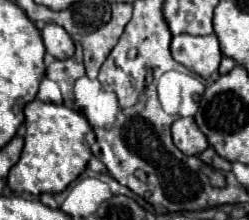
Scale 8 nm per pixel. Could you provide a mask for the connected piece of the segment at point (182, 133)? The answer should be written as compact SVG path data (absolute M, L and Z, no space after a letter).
M193 117L177 119L171 127L171 135L175 147L181 149L185 155L201 155L209 147L205 135L199 131Z

